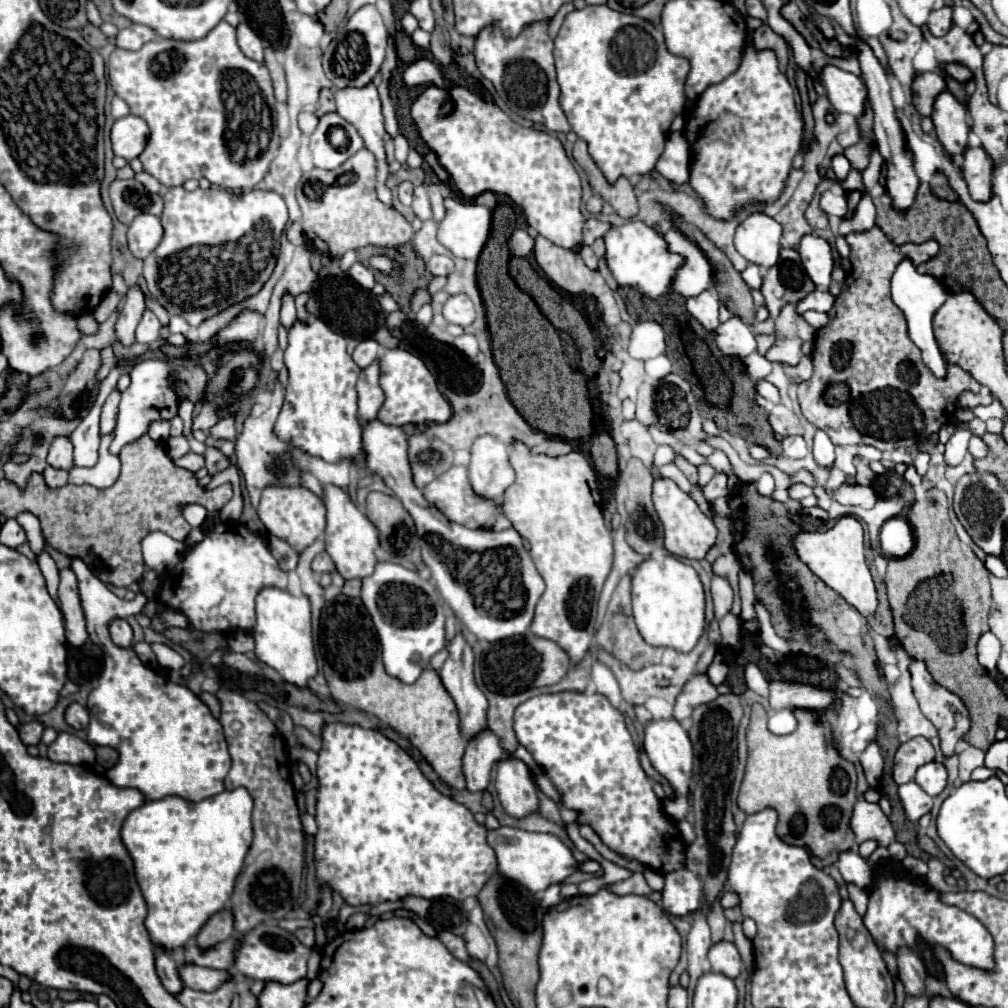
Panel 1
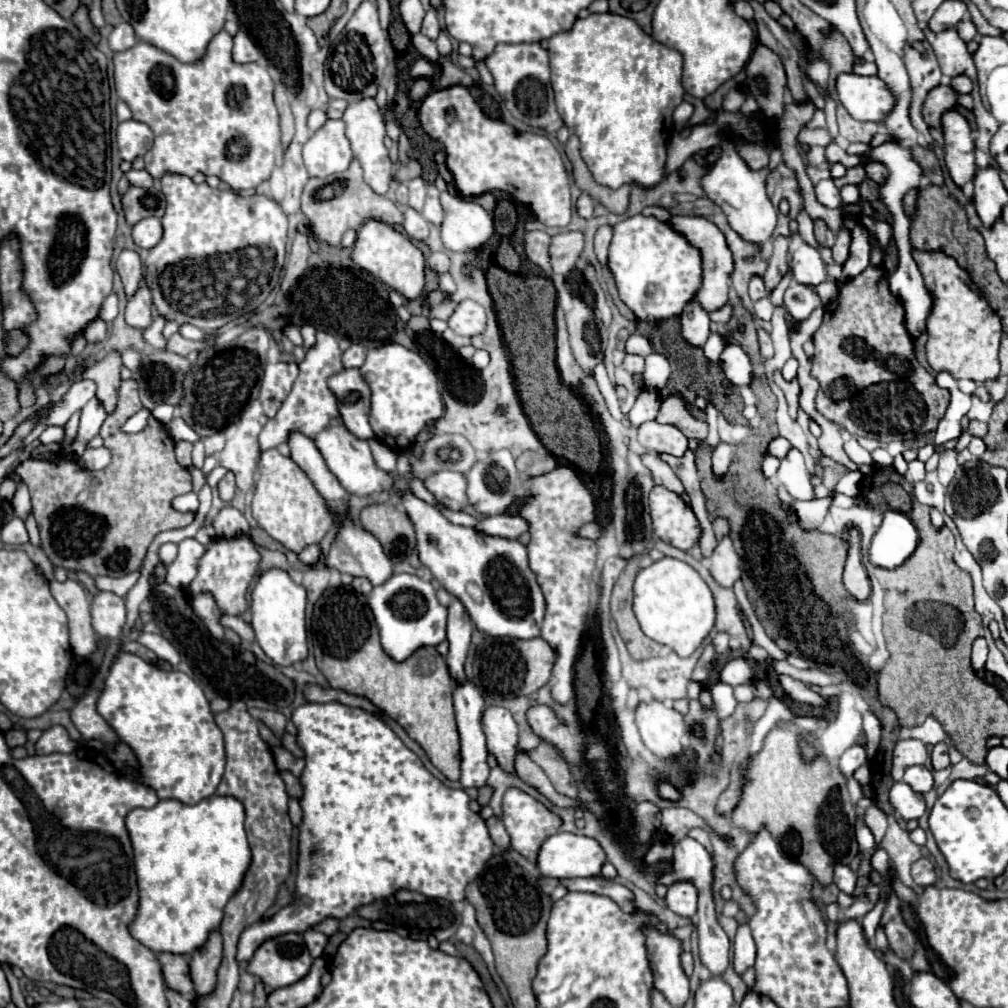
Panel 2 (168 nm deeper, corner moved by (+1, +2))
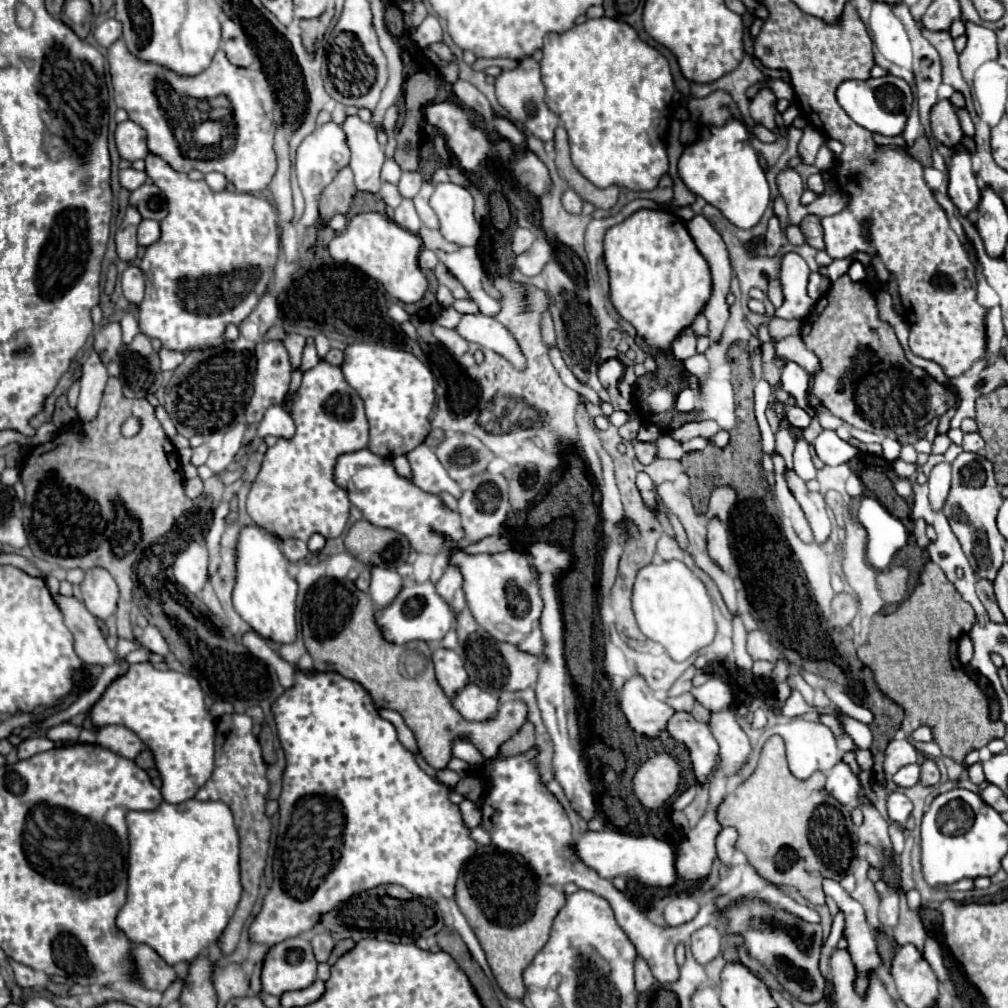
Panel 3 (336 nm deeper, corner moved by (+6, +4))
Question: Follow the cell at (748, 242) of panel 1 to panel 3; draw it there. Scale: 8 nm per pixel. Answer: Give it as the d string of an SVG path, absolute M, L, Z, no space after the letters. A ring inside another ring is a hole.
M729 120L725 126L699 124L699 138L685 146L679 158L679 176L687 188L715 206L731 224L749 230L757 226L771 204L769 184L765 172L759 166L757 152L751 148L747 126L739 120Z

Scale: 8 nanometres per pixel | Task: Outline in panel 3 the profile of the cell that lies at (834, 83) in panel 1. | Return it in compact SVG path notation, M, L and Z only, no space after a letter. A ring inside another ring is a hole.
M883 76L883 78L867 78L867 80L845 80L837 88L837 102L847 112L847 116L859 126L871 132L879 132L883 136L897 136L901 134L905 120L911 112L913 94L905 80L897 76Z

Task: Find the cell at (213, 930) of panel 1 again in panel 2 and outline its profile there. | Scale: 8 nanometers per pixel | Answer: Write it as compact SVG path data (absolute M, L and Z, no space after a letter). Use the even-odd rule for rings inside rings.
M214 930L204 946L192 954L190 978L194 982L194 1004L198 998L208 996L216 986L216 972L222 960L222 936Z

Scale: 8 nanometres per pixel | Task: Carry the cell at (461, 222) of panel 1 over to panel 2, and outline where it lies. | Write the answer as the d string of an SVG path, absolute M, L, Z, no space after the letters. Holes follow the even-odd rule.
M442 192L440 202L444 208L442 242L448 250L470 252L488 242L494 234L492 216L478 206L472 198Z

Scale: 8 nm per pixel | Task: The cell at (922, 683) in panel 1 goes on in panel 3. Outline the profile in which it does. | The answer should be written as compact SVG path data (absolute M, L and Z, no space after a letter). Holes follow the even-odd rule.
M927 758L921 766L921 784L927 784L927 786L933 786L939 782L939 768L937 768L937 762Z

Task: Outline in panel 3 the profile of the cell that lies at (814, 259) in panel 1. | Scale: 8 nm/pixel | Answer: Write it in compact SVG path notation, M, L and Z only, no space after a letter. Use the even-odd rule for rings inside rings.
M787 252L783 256L779 280L783 284L785 302L783 302L781 308L775 310L775 314L779 318L805 320L811 314L815 302L807 296L807 280L809 280L809 274L811 274L811 270L809 270L807 262L799 254Z

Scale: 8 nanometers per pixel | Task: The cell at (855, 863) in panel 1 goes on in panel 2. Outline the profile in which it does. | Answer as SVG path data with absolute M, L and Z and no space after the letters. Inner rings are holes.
M838 864L836 870L834 870L834 884L836 884L842 892L852 894L852 892L854 892L854 886L856 886L856 872L850 870L850 866Z

